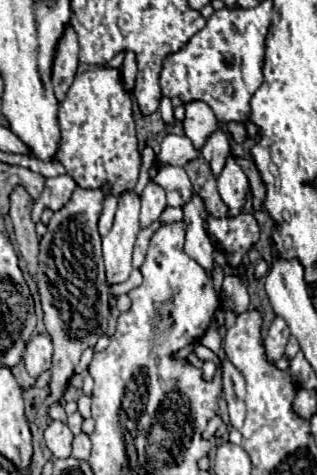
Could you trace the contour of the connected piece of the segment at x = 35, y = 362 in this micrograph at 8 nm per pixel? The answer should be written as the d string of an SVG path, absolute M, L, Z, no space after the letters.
M33 336L27 342L27 350L23 356L25 368L29 376L37 378L41 372L51 368L51 356L53 356L53 344L49 336Z

